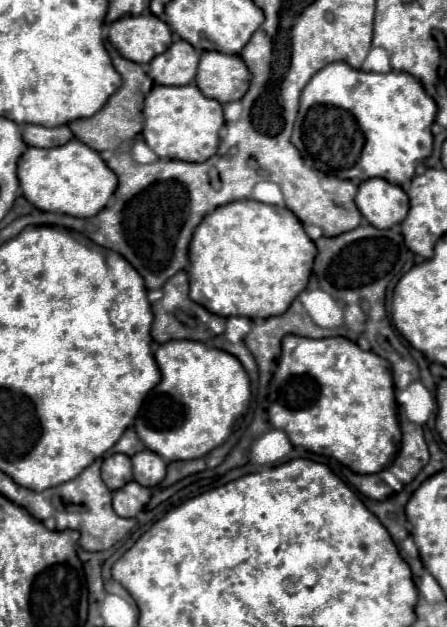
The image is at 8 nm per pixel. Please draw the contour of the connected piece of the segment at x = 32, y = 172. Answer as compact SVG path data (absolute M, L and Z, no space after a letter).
M77 138L57 148L27 148L23 158L19 158L17 174L23 196L35 208L77 218L95 216L99 210L105 208L117 188L117 178L101 160L101 156Z

